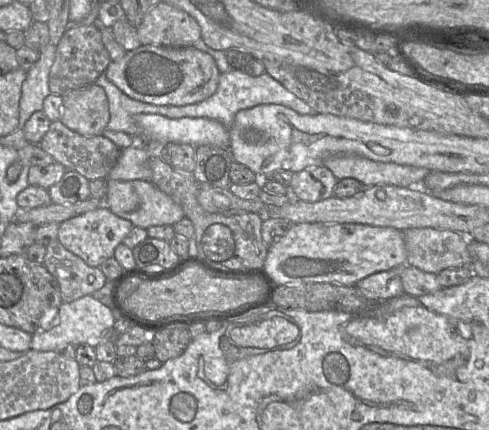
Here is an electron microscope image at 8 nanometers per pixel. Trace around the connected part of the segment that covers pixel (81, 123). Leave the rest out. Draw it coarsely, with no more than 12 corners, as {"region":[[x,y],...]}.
{"region":[[91,84],[62,96],[61,122],[85,137],[110,119],[104,89]]}

